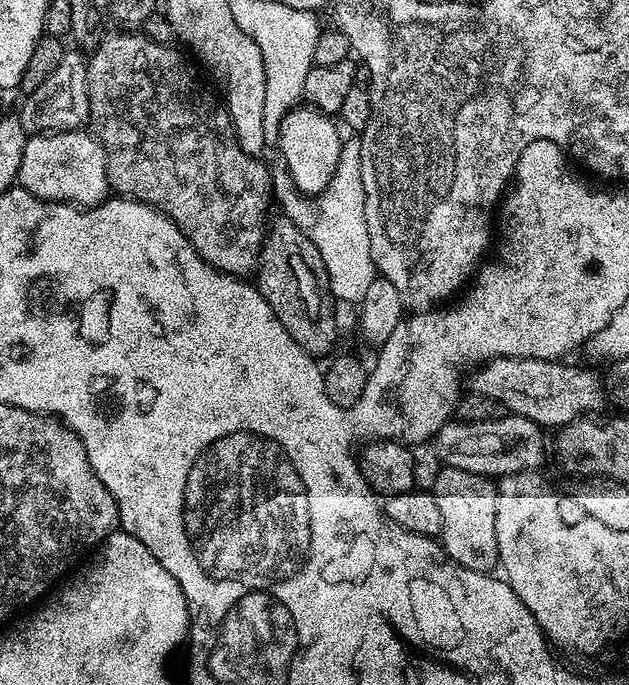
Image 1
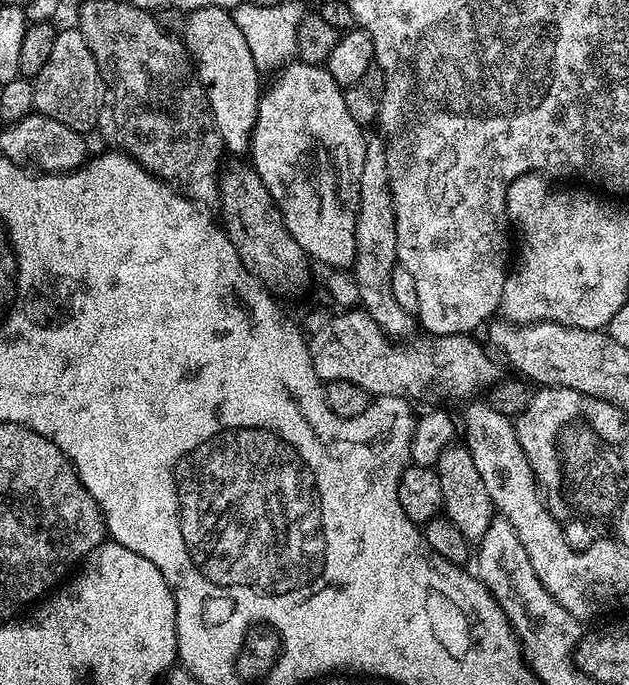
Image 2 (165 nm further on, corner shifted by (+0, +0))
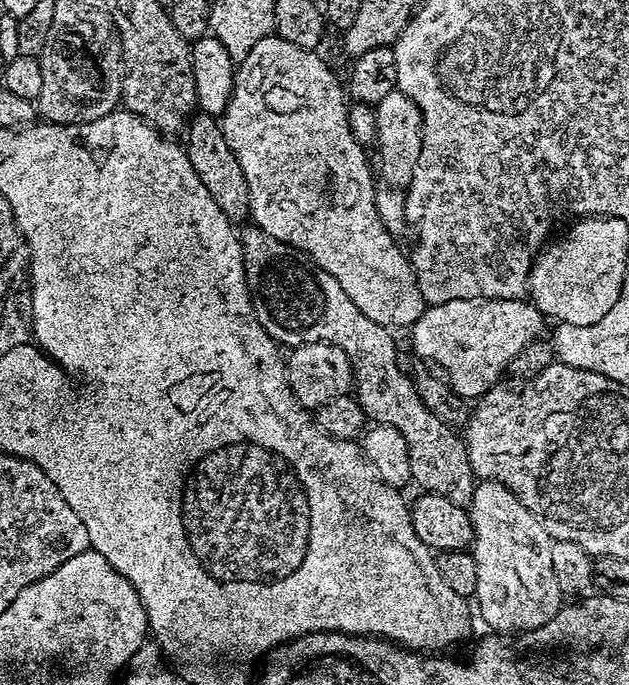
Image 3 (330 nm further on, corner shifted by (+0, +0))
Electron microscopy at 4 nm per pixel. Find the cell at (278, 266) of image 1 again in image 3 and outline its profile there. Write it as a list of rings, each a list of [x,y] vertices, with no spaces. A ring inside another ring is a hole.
[[[198,112],[195,113],[186,128],[188,144],[185,145],[185,152],[194,166],[195,173],[202,178],[203,185],[209,191],[219,209],[226,214],[229,221],[239,224],[243,219],[249,217],[249,187],[246,183],[246,176],[242,173],[241,163],[230,149],[221,123],[210,115]]]

